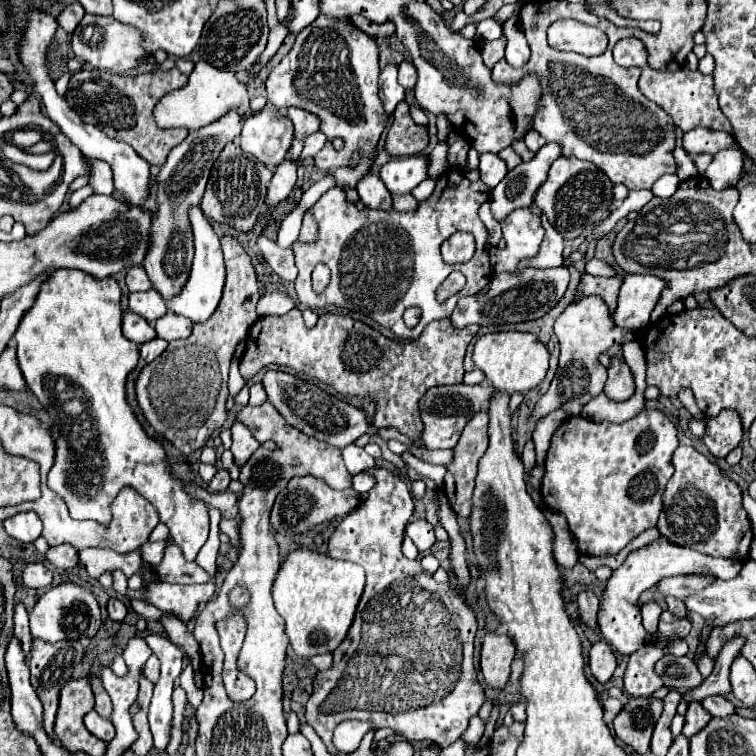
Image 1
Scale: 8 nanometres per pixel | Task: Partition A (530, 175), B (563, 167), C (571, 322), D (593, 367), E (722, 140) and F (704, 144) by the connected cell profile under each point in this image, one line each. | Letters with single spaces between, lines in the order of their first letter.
A
B
C D
E F

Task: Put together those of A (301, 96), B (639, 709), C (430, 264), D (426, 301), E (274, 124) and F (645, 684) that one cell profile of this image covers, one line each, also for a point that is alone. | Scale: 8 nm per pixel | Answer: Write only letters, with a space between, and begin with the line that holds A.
A
B
C D
E
F

